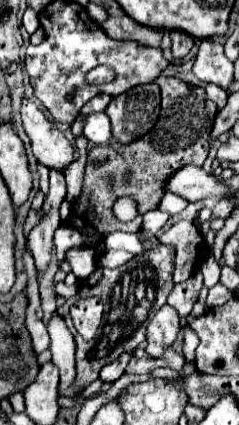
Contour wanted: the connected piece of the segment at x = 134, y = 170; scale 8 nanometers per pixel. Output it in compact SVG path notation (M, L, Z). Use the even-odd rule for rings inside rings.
M156 78L162 90L162 110L156 126L142 138L120 144L112 140L108 146L96 146L88 152L82 194L72 204L72 214L66 224L80 230L82 236L104 240L108 232L138 232L142 226L142 214L156 210L164 192L168 178L186 164L202 166L210 150L210 132L216 118L216 104L208 100L204 88L190 88L178 78ZM120 196L132 196L140 206L140 216L124 224L114 218L112 204Z

